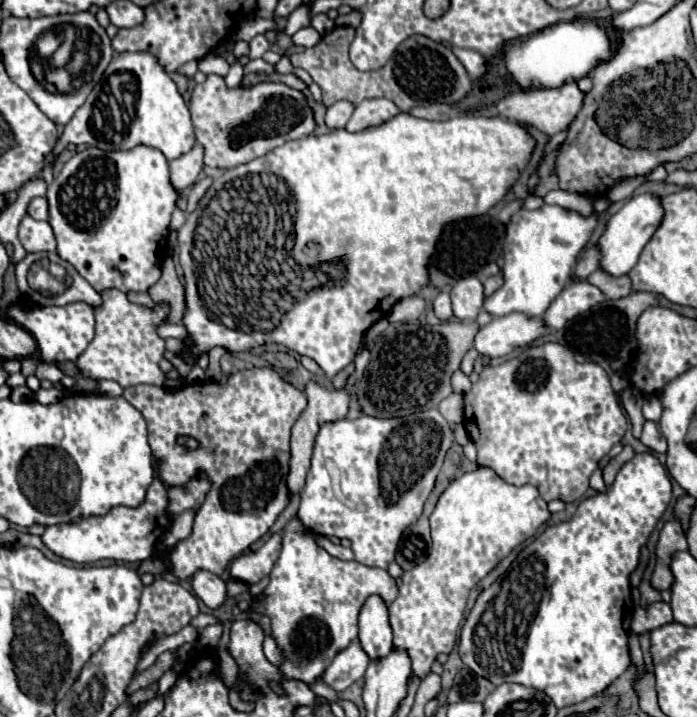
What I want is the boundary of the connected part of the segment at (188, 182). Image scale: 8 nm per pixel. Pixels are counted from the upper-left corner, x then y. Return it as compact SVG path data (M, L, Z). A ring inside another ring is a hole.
M196 144L188 154L170 162L170 182L178 194L182 194L184 190L188 190L196 184L196 180L202 172L202 166L204 166L202 154L204 154L202 146Z

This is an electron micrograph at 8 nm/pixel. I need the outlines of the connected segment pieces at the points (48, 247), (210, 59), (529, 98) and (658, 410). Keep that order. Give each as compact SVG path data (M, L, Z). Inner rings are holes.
M30 216L22 218L20 228L18 228L18 238L28 252L54 252L56 250L56 242L54 242L50 224L38 222Z
M209 54L198 62L198 71L204 74L218 74L225 77L230 69L230 64L224 57Z
M568 82L568 84L564 84L556 90L552 90L552 88L534 88L534 90L512 92L496 104L496 110L502 118L516 120L516 122L522 122L522 124L528 124L528 126L536 126L538 130L554 136L556 132L566 128L576 118L580 106L582 106L582 100L584 100L584 94L578 90L576 82Z
M646 396L644 398L644 408L642 408L642 414L646 420L652 420L652 422L658 422L660 420L660 414L662 414L664 406L660 406L660 400L656 396Z

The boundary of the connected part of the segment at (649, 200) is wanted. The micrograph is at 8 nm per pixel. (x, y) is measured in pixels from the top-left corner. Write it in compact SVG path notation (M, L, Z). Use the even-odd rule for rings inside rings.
M640 194L640 196L634 196L632 200L628 200L614 216L610 216L606 220L604 232L598 238L596 246L600 250L600 268L614 278L626 276L632 270L632 266L638 262L642 248L652 238L660 220L662 220L660 198L656 198L652 194Z

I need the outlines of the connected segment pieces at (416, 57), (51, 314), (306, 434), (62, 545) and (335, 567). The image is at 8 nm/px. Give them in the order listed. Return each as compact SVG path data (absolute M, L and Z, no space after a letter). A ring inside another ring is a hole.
M336 26L332 32L322 36L320 44L290 56L292 66L304 68L320 86L324 106L332 106L338 100L348 100L358 106L366 98L388 98L402 112L408 112L414 106L456 104L470 92L472 80L462 62L452 54L448 46L434 42L426 36L410 36L408 40L404 40L394 54L394 60L390 60L380 70L356 70L348 58L348 46L354 40L354 32L356 30L352 26Z
M72 302L68 306L32 306L30 310L22 308L20 304L12 304L6 310L6 318L16 322L18 326L26 328L34 340L42 362L58 364L58 362L76 362L76 358L88 348L94 338L94 310L86 302Z
M308 382L306 384L306 398L308 398L308 406L302 412L302 416L296 420L294 428L292 428L292 438L290 438L290 470L286 476L286 486L290 494L300 494L306 482L306 474L310 470L310 456L312 456L312 448L316 442L316 434L320 430L320 426L324 422L336 422L340 418L344 418L348 414L348 402L350 396L346 390L328 390L316 382Z
M152 458L154 480L146 490L146 498L140 506L114 506L104 514L104 518L80 518L76 522L48 526L42 540L44 544L58 556L78 562L78 564L94 564L98 560L116 560L116 562L142 562L150 560L156 552L156 544L160 536L170 526L168 516L168 486L160 478L160 460Z
M292 518L282 530L282 552L276 566L270 572L270 582L258 596L254 596L252 604L252 612L266 616L270 620L270 636L276 640L276 646L282 652L282 664L278 666L282 678L300 680L308 686L314 684L332 664L332 658L336 658L336 654L358 636L358 614L372 594L384 598L384 602L390 604L396 600L398 586L394 578L382 568L364 566L356 560L344 562L332 558L328 552L316 546L312 532L306 530L298 518Z

